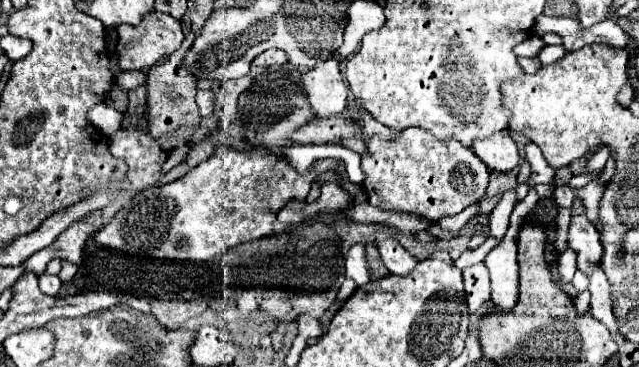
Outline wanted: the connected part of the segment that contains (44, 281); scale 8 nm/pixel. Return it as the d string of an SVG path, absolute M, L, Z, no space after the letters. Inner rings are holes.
M43 273L43 275L39 275L39 287L41 287L41 291L45 295L53 295L55 297L59 293L59 289L61 289L61 279L55 277L55 275Z

